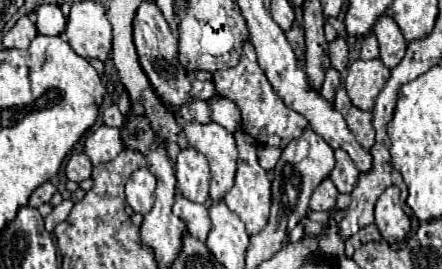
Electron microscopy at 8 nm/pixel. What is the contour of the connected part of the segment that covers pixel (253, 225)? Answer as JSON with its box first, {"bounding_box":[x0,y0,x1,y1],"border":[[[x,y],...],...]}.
{"bounding_box":[223,130,271,234],"border":[[[243,130],[235,132],[235,140],[237,140],[237,150],[239,150],[237,174],[235,174],[235,184],[225,192],[223,200],[245,222],[247,234],[257,234],[263,228],[263,222],[267,222],[267,210],[271,206],[271,180],[267,172],[259,166],[257,142]]]}

